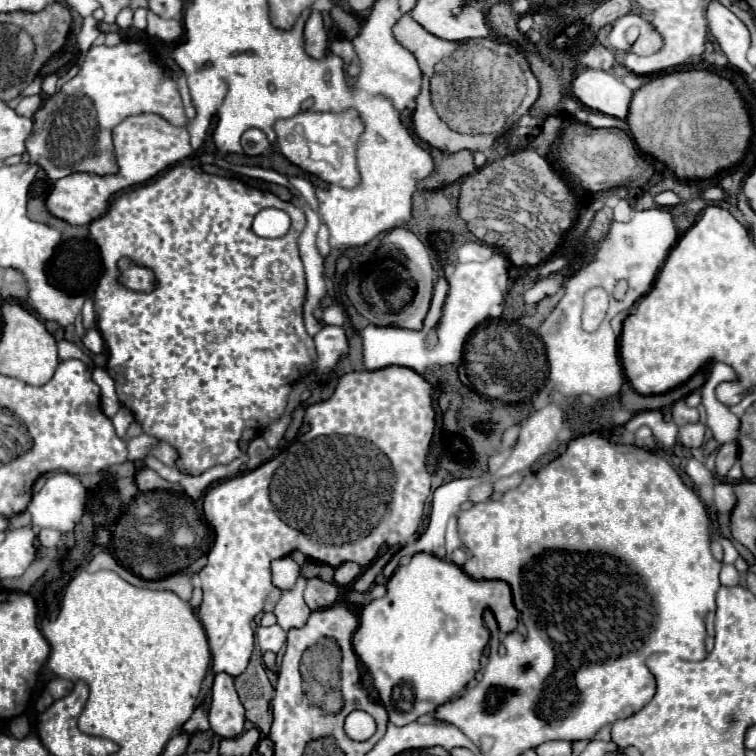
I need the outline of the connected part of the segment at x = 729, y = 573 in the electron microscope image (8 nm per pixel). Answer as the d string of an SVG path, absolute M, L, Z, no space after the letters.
M723 564L721 568L721 584L723 586L735 586L741 582L741 574L733 564Z

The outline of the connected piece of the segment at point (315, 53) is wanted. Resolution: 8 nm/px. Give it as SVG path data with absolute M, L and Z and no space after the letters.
M311 12L305 24L305 50L311 58L323 58L327 52L327 30L319 12Z

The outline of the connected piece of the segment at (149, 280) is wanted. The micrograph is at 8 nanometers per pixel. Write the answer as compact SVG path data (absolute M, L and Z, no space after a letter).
M121 260L119 262L121 268L121 282L137 292L147 292L153 288L153 272L141 266L131 264L129 260Z

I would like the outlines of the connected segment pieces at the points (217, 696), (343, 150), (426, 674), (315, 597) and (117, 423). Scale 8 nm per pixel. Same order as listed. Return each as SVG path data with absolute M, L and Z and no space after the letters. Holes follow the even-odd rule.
M217 674L211 688L209 724L211 730L223 738L237 738L245 728L245 710L229 674Z
M345 110L339 114L313 114L313 112L301 112L293 118L277 120L275 122L277 132L277 144L283 152L283 156L299 166L301 170L319 176L323 182L337 184L341 188L355 188L359 186L359 170L357 170L357 142L363 134L363 122L361 116L355 110ZM333 146L333 162L329 158L329 150Z
M415 554L411 558L411 562L407 566L401 566L389 580L387 584L387 594L379 600L373 600L371 604L364 606L359 614L359 628L353 636L353 646L355 646L355 654L359 656L359 660L371 670L373 674L373 682L375 682L375 688L379 692L379 698L385 706L385 710L389 712L389 722L393 722L395 726L403 726L403 724L411 724L415 722L421 714L429 714L429 712L435 712L441 704L449 702L455 694L459 694L467 682L477 674L479 670L479 660L481 660L481 654L483 654L483 648L487 646L489 642L489 630L483 622L483 610L487 608L487 602L485 602L485 588L493 588L491 582L494 580L474 580L471 576L467 576L457 564L453 562L447 562L447 560L441 560L441 558L435 558L431 554ZM399 684L409 684L411 686L411 696L395 696L395 688Z
M309 578L305 588L305 602L311 610L329 608L335 604L339 596L339 586L333 582L325 582L321 578Z
M121 408L121 410L111 418L111 422L113 422L113 426L115 426L117 436L123 438L123 440L127 440L127 438L125 438L125 432L127 432L129 424L133 422L133 414L131 414L127 408Z

